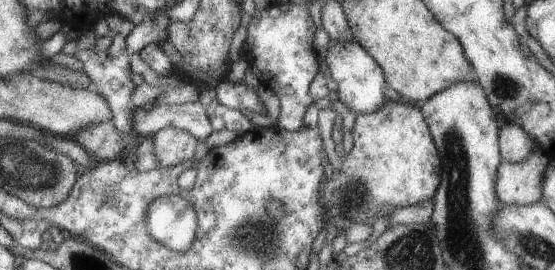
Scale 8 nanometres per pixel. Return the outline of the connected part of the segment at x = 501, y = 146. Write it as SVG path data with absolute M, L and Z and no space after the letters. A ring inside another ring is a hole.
M504 120L498 127L498 151L503 161L518 163L535 148L535 142L520 126Z

